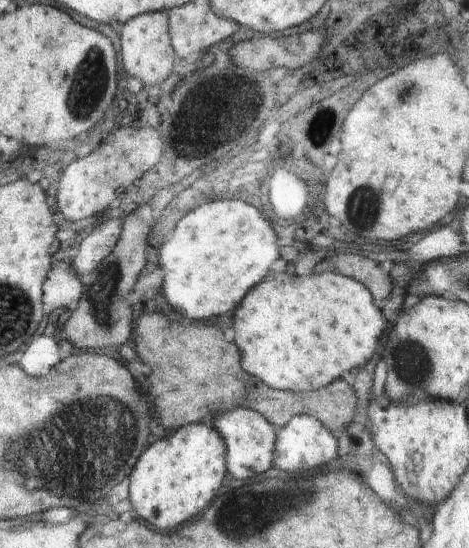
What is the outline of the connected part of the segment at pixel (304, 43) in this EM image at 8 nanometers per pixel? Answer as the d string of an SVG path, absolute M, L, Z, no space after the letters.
M309 30L309 32L299 32L299 34L281 34L281 36L263 36L263 38L250 39L235 43L228 50L231 52L231 58L237 66L245 66L249 70L269 70L269 68L282 66L283 69L297 69L303 64L307 64L309 60L313 60L323 44L323 30Z

